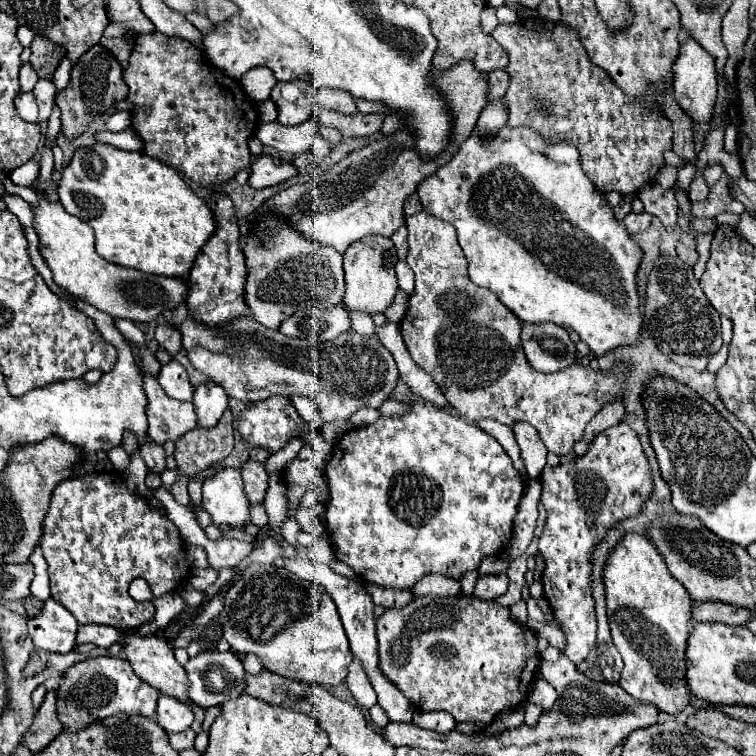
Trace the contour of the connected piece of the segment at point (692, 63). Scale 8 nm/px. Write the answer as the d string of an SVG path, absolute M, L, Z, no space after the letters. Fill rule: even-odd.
M686 38L680 42L680 54L676 56L672 64L672 74L674 74L674 94L678 104L690 114L694 122L700 124L710 124L712 114L714 114L714 104L718 98L718 74L714 68L714 56L708 54L694 38Z

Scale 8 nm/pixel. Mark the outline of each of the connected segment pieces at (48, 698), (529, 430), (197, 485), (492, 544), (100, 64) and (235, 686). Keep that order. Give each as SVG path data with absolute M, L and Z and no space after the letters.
M56 690L46 692L44 702L34 714L34 722L28 728L28 732L22 736L20 744L26 746L30 752L38 754L44 750L58 734L62 732L62 724L56 716Z
M514 424L514 436L522 450L522 460L530 478L538 478L546 464L546 448L530 424Z
M214 468L204 470L196 480L192 480L192 482L188 484L188 494L190 494L192 506L200 506L200 504L202 504L202 484L204 484L204 480L210 478L210 476L214 476Z
M412 402L408 416L396 416L396 418L380 416L370 426L348 430L334 444L334 454L326 466L326 478L328 478L328 488L330 488L330 502L326 508L326 528L330 532L336 558L346 562L356 572L358 578L380 584L380 586L388 586L388 588L412 588L426 574L442 574L442 576L460 580L466 572L478 568L484 556L502 552L512 538L512 522L514 522L520 498L524 494L524 482L522 482L520 472L514 468L504 448L500 448L500 444L492 440L492 436L488 436L476 424L456 418L448 414L446 410L432 406L430 402Z
M102 44L92 46L84 56L80 56L78 64L72 68L72 78L68 86L58 92L56 104L62 110L62 132L66 134L68 140L78 138L82 132L88 130L88 124L108 112L116 100L124 100L126 96L126 84L122 80L122 66L118 64L116 56L106 50Z
M204 652L198 654L196 658L190 658L188 664L184 666L186 674L188 674L188 698L192 704L200 706L200 708L210 708L210 706L218 706L224 700L232 700L236 696L240 696L246 688L244 684L244 668L242 662L238 660L238 656L234 652Z

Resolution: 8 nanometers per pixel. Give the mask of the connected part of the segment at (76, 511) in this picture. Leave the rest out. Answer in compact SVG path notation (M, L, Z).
M90 472L80 478L62 480L54 490L38 546L48 562L52 598L64 604L78 624L96 622L114 628L138 628L146 622L152 622L156 610L152 600L134 600L128 594L130 582L134 578L144 578L152 590L152 596L158 598L180 588L188 580L190 572L178 528L168 520L166 512L152 510L142 498L128 492L124 476L118 472Z

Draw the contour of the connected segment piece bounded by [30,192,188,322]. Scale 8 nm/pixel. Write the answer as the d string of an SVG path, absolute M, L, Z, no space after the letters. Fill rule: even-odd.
M36 192L36 196L38 202L30 208L34 212L34 230L42 244L40 254L52 270L52 278L60 288L68 290L78 300L92 304L112 318L126 318L132 322L150 322L166 310L176 308L178 302L186 300L188 286L178 278L150 276L140 270L100 260L94 250L92 228L88 228L88 224L84 224L82 220L76 220L76 216L64 212L64 206L60 202L50 202L42 192Z

